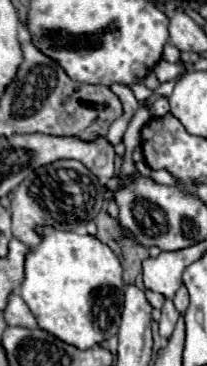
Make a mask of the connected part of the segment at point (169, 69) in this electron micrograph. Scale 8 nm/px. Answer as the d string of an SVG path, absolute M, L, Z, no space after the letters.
M161 59L155 67L153 67L153 73L157 75L159 83L165 83L165 81L173 81L177 75L181 75L185 71L185 65L183 63L169 63L165 59Z

